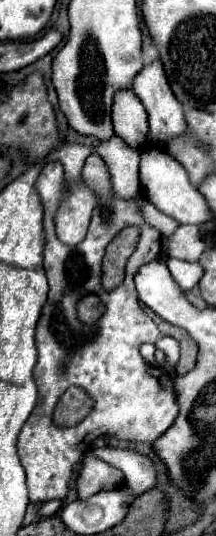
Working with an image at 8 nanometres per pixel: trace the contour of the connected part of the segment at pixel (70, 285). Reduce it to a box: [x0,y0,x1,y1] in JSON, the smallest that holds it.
[17,168,177,504]

